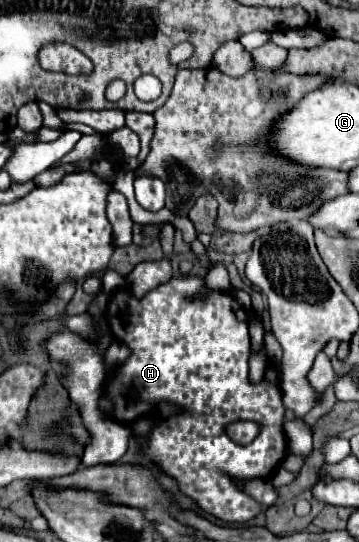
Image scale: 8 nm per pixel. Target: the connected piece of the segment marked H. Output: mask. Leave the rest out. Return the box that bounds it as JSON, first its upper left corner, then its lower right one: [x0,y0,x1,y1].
[106,277,288,523]

